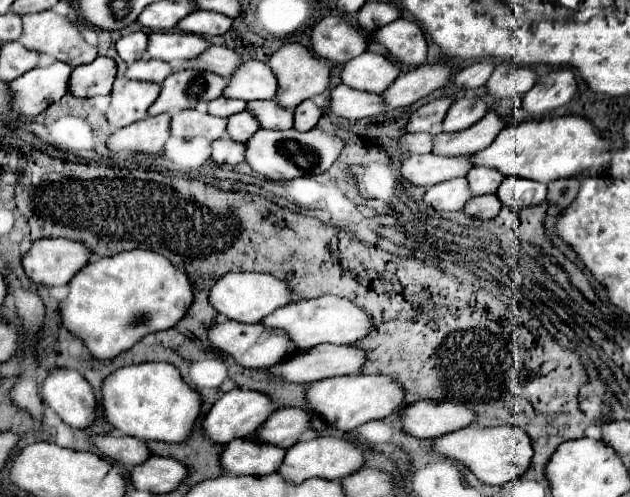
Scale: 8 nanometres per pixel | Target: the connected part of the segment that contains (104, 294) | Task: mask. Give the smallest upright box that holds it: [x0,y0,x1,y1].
[59,248,193,360]

